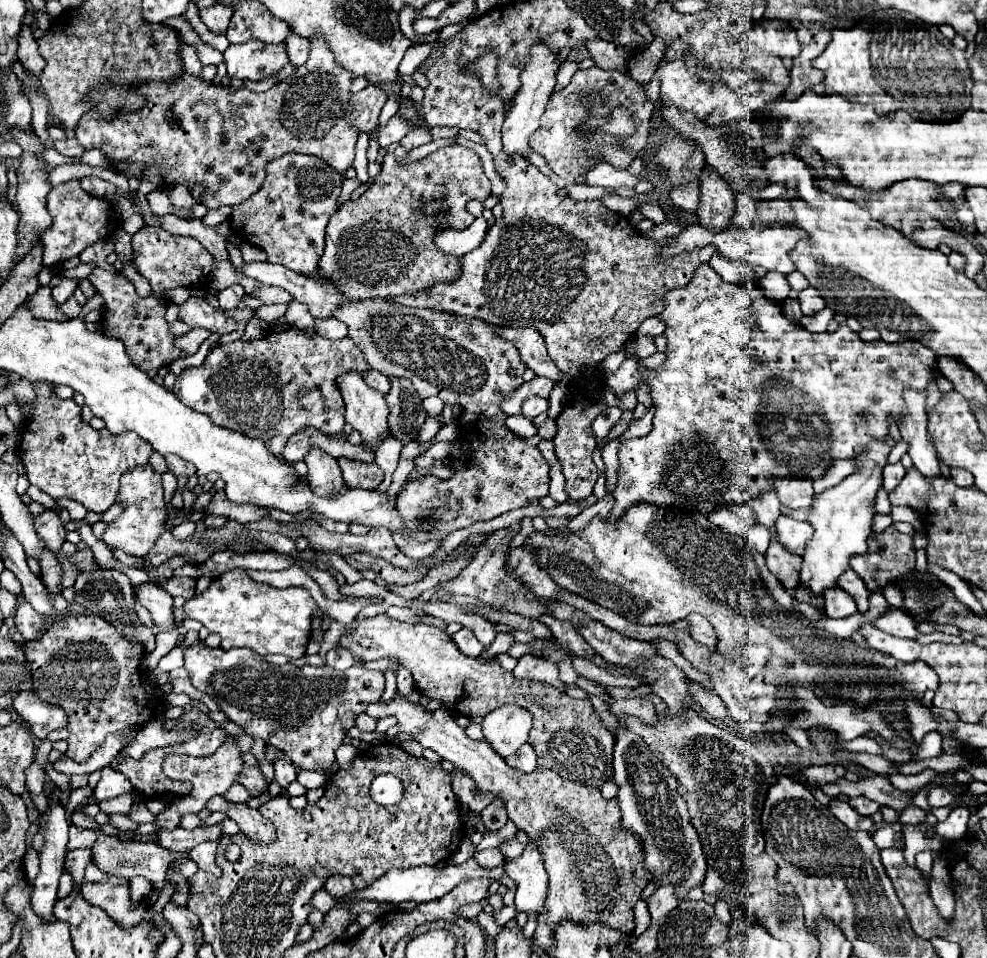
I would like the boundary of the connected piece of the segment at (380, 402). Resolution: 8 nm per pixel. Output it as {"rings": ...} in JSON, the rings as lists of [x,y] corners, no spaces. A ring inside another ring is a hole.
{"rings":[[[359,373],[341,375],[341,379],[337,379],[337,385],[345,401],[347,423],[351,423],[353,429],[361,433],[363,443],[369,443],[369,447],[375,451],[377,443],[389,435],[389,407],[385,403],[385,397],[367,387]]]}

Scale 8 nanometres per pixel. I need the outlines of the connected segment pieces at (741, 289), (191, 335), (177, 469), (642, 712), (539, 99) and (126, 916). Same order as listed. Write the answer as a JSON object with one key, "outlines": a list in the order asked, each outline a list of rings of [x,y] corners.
{"outlines":[[[[703,263],[701,267],[697,267],[693,279],[689,281],[687,287],[683,289],[673,289],[665,295],[665,309],[659,315],[665,323],[665,337],[667,337],[667,359],[665,363],[657,369],[657,371],[649,371],[649,373],[641,373],[637,367],[635,357],[627,357],[621,367],[611,373],[607,377],[607,385],[609,389],[619,395],[626,392],[639,389],[639,385],[643,383],[643,379],[647,381],[647,387],[651,391],[653,397],[653,405],[655,405],[655,417],[653,417],[653,431],[645,437],[639,439],[629,439],[623,441],[619,447],[619,473],[617,473],[617,487],[613,491],[615,497],[615,505],[611,511],[613,521],[617,521],[627,507],[631,507],[633,503],[645,501],[645,503],[653,503],[653,505],[675,505],[675,507],[683,507],[689,503],[697,503],[699,499],[707,499],[707,511],[711,513],[713,509],[717,509],[719,505],[729,505],[729,503],[747,503],[753,497],[757,497],[759,493],[763,493],[765,489],[773,489],[773,479],[775,477],[805,477],[805,479],[819,479],[827,467],[835,461],[835,459],[851,459],[855,457],[861,447],[865,447],[869,437],[885,437],[887,431],[887,415],[899,417],[901,407],[903,407],[903,397],[901,393],[905,389],[917,389],[917,391],[925,391],[929,381],[931,381],[931,367],[937,363],[937,355],[927,349],[925,345],[917,343],[917,341],[903,341],[899,345],[891,345],[885,341],[863,341],[855,331],[851,331],[847,325],[839,325],[837,331],[833,333],[809,333],[807,329],[803,329],[799,323],[791,323],[785,315],[783,309],[777,301],[767,299],[761,291],[761,287],[749,279],[745,283],[725,283],[713,269],[709,263]]],[[[191,329],[189,333],[179,335],[179,337],[175,339],[175,343],[177,343],[181,355],[183,355],[183,357],[189,357],[189,355],[195,355],[195,353],[197,353],[197,349],[201,347],[201,343],[203,343],[209,335],[211,335],[209,331],[203,331],[203,329]]],[[[167,455],[165,457],[165,461],[167,461],[167,467],[175,473],[175,477],[189,477],[189,475],[193,475],[195,473],[195,467],[193,467],[193,463],[185,463],[181,457],[177,457],[177,455]]],[[[639,695],[639,697],[627,697],[627,699],[615,699],[609,705],[609,711],[617,717],[621,713],[625,715],[635,715],[641,721],[645,721],[647,725],[651,725],[655,721],[655,705],[647,695]]],[[[543,41],[533,45],[533,49],[529,53],[529,63],[525,65],[525,71],[521,71],[521,87],[513,99],[513,107],[509,109],[505,123],[503,123],[503,147],[509,155],[513,155],[513,153],[525,155],[525,151],[529,149],[529,135],[533,135],[533,131],[537,131],[537,127],[539,127],[539,119],[541,119],[545,105],[557,83],[557,73],[559,73],[561,63],[563,63],[563,59],[559,57],[559,53],[551,51]]],[[[105,877],[97,883],[83,881],[81,895],[105,909],[121,927],[131,928],[141,919],[151,919],[151,907],[145,901],[133,901],[129,891],[129,881],[121,877]]]]}

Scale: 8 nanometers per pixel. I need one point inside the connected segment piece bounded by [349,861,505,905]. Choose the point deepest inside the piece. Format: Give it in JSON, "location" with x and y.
{"location":[419,884]}

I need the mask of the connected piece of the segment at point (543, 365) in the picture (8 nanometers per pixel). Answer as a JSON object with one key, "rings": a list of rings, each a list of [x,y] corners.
{"rings":[[[495,327],[497,335],[509,343],[513,343],[523,359],[523,363],[535,371],[535,375],[547,377],[551,381],[561,381],[561,371],[549,359],[545,339],[541,333],[537,333],[533,327],[525,329],[507,329],[507,327]]]}

